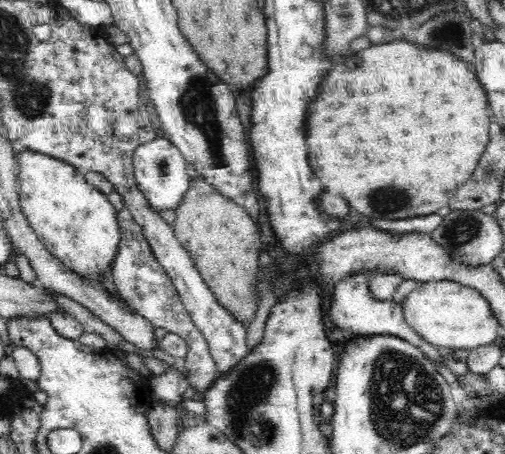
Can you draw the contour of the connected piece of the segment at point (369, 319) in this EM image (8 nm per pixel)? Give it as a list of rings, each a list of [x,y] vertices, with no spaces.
[[[352,276],[342,279],[330,297],[330,309],[328,317],[335,327],[352,332],[354,335],[396,335],[408,340],[410,343],[417,345],[424,355],[430,360],[442,363],[442,356],[438,352],[439,348],[422,339],[406,322],[404,309],[401,305],[394,303],[392,300],[377,301],[370,297],[368,299],[368,285],[366,283],[354,283],[352,285]]]

